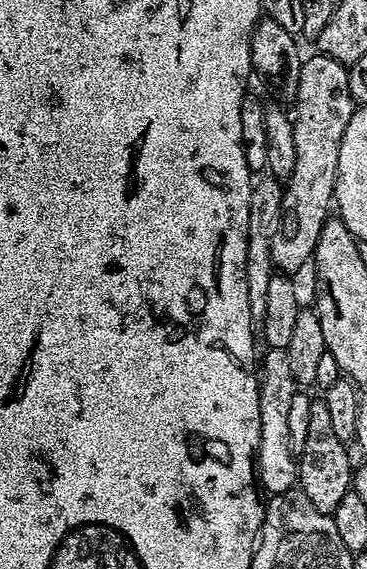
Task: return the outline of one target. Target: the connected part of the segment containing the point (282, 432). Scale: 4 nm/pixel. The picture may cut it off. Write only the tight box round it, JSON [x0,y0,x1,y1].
[256,348,298,494]

